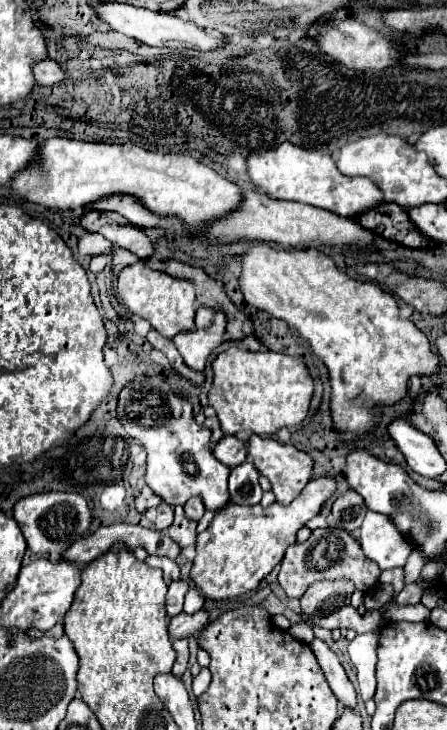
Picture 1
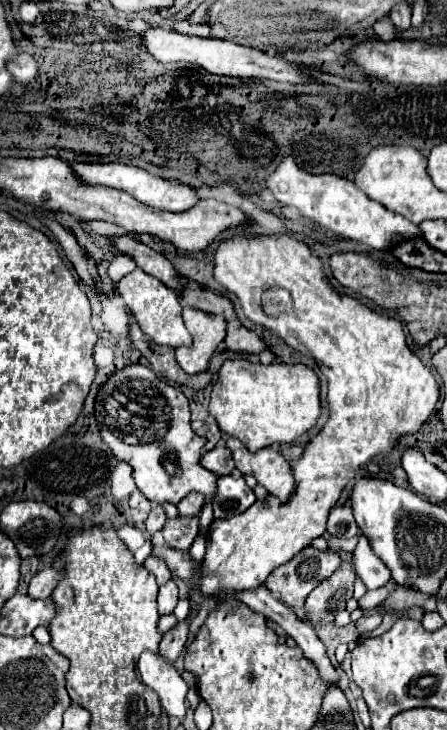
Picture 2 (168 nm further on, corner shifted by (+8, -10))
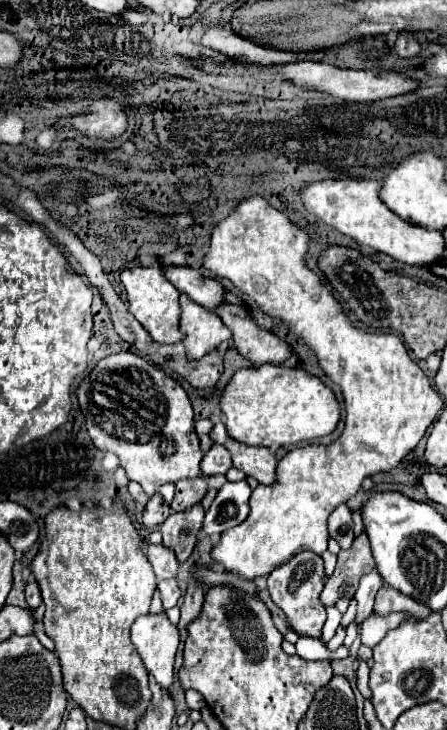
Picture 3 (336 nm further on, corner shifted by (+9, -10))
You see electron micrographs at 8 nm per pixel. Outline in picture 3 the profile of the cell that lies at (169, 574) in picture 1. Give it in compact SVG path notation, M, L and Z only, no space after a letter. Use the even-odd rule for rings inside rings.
M149 544L147 548L147 558L155 570L155 576L157 580L167 580L167 578L175 578L177 576L177 568L179 568L179 562L173 554L173 550L165 548L163 544Z

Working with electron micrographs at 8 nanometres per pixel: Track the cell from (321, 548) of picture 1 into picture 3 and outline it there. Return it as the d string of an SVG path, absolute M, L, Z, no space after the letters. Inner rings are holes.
M307 550L299 552L287 564L277 566L267 578L267 586L269 586L273 602L287 614L293 630L303 636L311 636L311 638L321 636L321 628L325 622L325 608L319 602L319 592L323 590L323 580L325 580L323 558Z

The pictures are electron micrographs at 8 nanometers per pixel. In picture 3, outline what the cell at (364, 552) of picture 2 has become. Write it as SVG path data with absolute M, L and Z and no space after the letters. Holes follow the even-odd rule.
M371 570L369 574L365 574L359 582L359 588L355 592L355 600L357 600L357 616L355 622L361 624L371 612L373 612L373 604L375 604L375 596L379 592L379 588L383 586L383 578L377 570Z

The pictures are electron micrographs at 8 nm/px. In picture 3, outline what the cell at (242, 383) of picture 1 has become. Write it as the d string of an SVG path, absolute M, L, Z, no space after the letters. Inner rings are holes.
M263 364L261 368L241 368L237 370L221 396L221 412L225 414L225 426L231 438L249 446L287 446L317 436L325 436L335 430L339 422L337 400L317 376L307 374L301 368L281 368L275 364Z

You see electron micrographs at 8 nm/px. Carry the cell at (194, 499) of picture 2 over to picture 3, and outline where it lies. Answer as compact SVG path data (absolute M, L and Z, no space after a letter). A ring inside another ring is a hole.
M197 476L197 478L187 478L187 480L179 480L175 484L175 498L171 502L171 508L175 512L185 512L189 510L193 504L199 504L203 500L203 496L207 494L207 482L205 476Z

